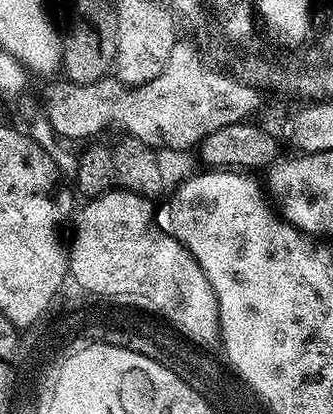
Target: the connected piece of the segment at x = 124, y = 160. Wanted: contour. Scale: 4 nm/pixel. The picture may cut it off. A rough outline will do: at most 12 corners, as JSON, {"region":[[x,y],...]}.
{"region":[[121,135],[80,154],[76,192],[157,199],[158,150]]}

